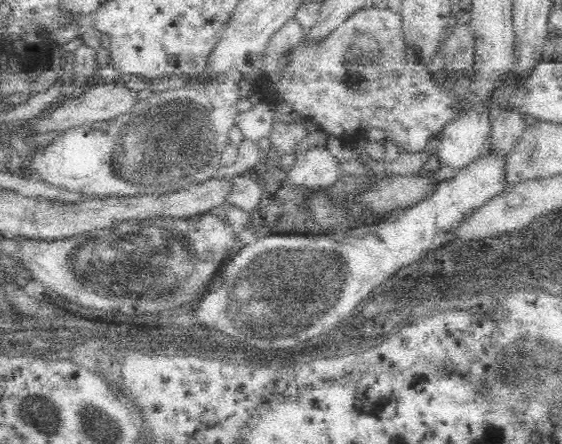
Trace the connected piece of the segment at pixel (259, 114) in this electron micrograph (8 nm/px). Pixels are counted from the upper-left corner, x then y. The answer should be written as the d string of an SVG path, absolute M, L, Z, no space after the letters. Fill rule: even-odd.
M252 101L251 107L247 107L247 111L235 111L235 115L233 115L233 123L239 128L242 137L254 141L269 135L273 121L270 103L265 101L258 103Z

